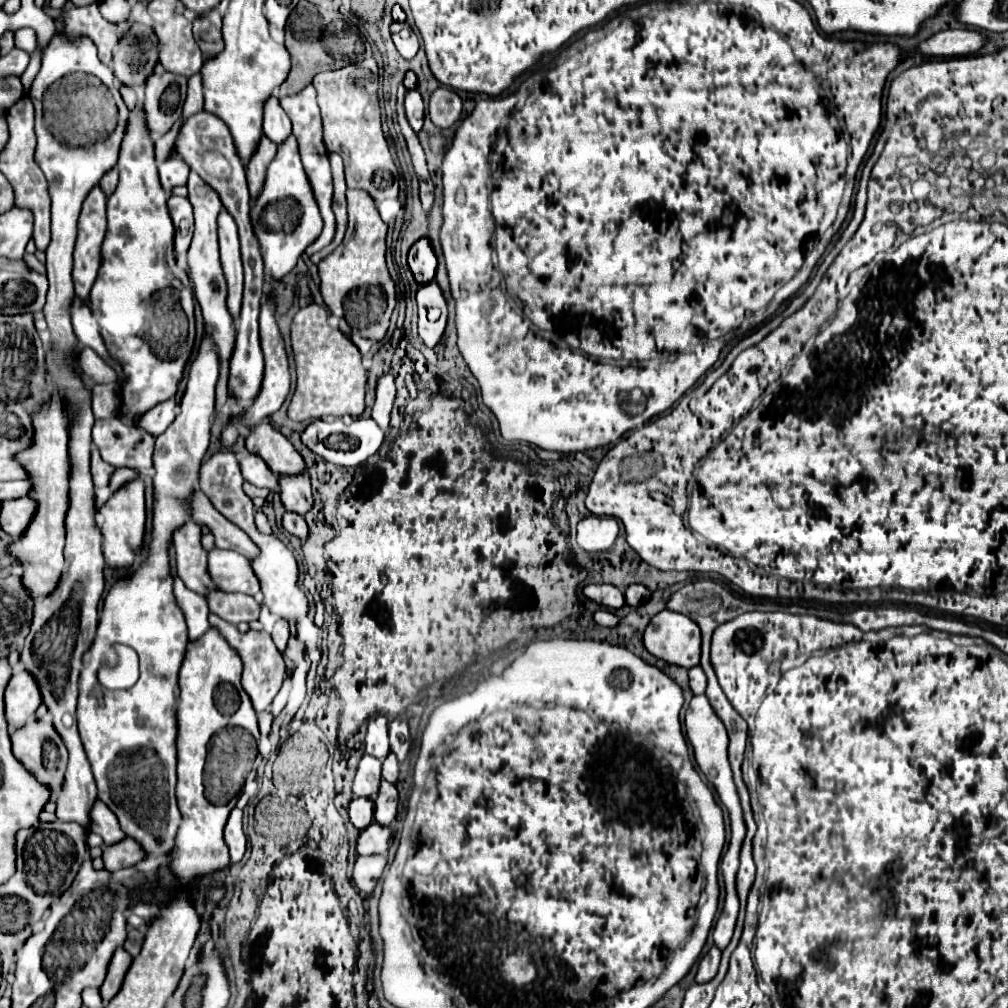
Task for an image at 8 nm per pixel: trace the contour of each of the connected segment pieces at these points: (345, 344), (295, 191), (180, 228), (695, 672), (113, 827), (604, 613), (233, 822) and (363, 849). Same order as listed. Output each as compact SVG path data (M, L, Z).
M309 304L295 314L291 322L291 348L297 370L297 388L289 404L291 420L305 422L325 416L359 416L363 412L367 372L361 366L361 354L339 328L329 326L325 308Z
M293 134L277 146L277 154L267 168L263 188L259 196L251 200L249 216L253 232L263 250L265 270L269 270L273 280L281 280L289 270L293 270L305 248L321 234L323 220L317 202L313 200L311 184L305 176Z
M171 196L167 200L167 208L175 226L175 258L179 266L185 266L187 262L187 250L193 238L193 208L187 198Z
M695 666L689 670L689 686L693 690L693 694L705 694L705 686L707 686L707 678L701 666Z
M99 798L95 800L95 804L89 812L89 820L91 820L89 830L99 834L107 846L125 838L125 834L121 832L119 824L117 824L117 818L111 814L111 810Z
M597 610L597 612L593 614L593 620L595 620L599 626L607 626L607 628L613 628L613 626L619 624L619 618L617 618L613 612L609 612L609 610Z
M233 808L233 812L229 814L229 820L227 820L227 826L225 826L225 844L229 848L229 856L231 856L231 862L239 862L245 854L245 834L243 834L243 824L241 824L241 816L243 812L239 808Z
M371 822L357 838L357 854L383 854L389 848L391 830Z

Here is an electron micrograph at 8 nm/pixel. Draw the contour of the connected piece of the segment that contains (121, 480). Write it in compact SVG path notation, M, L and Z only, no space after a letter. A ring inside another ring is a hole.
M119 468L119 470L113 474L109 488L111 488L111 492L117 492L123 484L127 484L127 482L131 482L131 480L135 480L135 478L139 478L137 472L133 472L133 470L129 470L129 468Z

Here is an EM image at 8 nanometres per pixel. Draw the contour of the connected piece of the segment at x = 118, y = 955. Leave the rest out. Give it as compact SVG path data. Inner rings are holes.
M119 946L113 956L111 956L111 962L107 966L107 976L105 976L105 982L103 986L99 988L101 992L101 998L103 998L103 1004L111 1002L111 998L121 990L121 984L123 984L123 978L131 966L133 958Z

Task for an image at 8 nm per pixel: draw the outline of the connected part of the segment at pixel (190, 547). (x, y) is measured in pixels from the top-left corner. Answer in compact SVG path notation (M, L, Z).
M185 522L181 526L181 534L173 536L175 552L177 552L177 574L185 582L185 586L197 594L207 594L215 590L213 580L209 580L209 572L205 568L207 552L201 546L201 530L195 522Z

